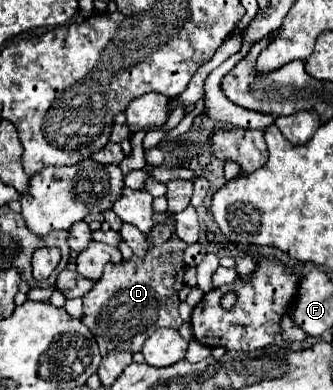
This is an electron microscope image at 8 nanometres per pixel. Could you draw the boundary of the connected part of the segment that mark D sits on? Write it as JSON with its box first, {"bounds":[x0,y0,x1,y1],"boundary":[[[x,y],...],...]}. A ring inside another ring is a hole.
{"bounds":[83,233,187,355],"boundary":[[[175,233],[171,235],[171,239],[167,239],[161,245],[155,245],[147,251],[147,257],[141,259],[137,255],[133,255],[129,261],[121,261],[121,263],[109,263],[105,265],[105,271],[101,275],[101,279],[95,283],[95,287],[83,297],[83,323],[91,329],[91,333],[97,339],[99,351],[101,355],[107,355],[109,351],[117,349],[117,351],[141,351],[143,341],[155,333],[161,327],[173,327],[179,329],[183,319],[179,315],[179,291],[185,285],[183,275],[185,275],[185,251],[187,243],[181,241]]]}

